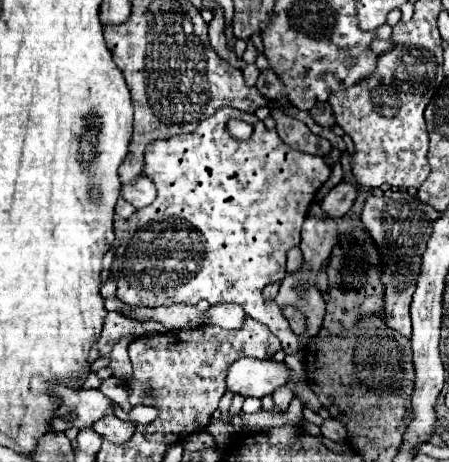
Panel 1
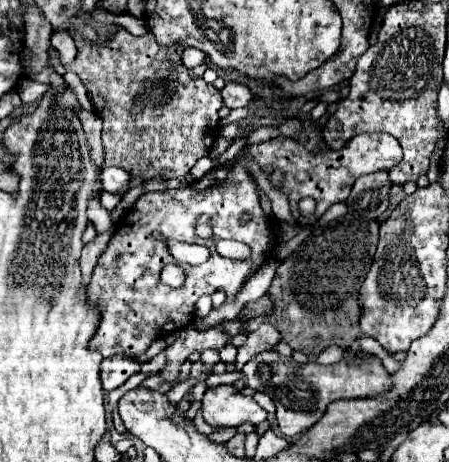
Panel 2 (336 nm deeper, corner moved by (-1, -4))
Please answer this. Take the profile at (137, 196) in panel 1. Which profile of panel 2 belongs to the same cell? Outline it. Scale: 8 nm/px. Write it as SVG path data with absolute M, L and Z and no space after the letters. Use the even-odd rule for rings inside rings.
M110 166L110 168L104 168L102 170L102 186L106 192L118 192L118 190L124 190L126 184L130 180L130 174L122 168L116 168L116 166Z

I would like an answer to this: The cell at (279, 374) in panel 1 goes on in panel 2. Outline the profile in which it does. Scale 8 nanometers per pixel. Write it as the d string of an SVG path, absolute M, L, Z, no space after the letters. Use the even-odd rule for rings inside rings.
M368 358L364 364L346 364L336 362L332 366L320 366L320 364L264 364L264 360L250 360L242 368L244 378L248 380L250 388L256 388L264 394L268 394L276 404L276 416L278 416L278 428L284 436L298 436L310 426L314 426L326 412L328 404L340 398L372 398L388 392L392 388L390 374L382 366L378 358Z

